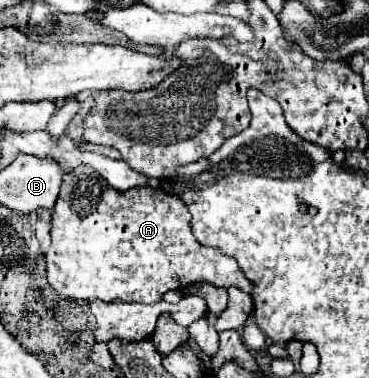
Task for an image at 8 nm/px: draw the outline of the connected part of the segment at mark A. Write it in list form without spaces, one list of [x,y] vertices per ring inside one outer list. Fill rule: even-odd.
[[[79,167],[63,175],[61,193],[53,207],[51,247],[45,251],[45,263],[49,285],[59,295],[69,299],[101,299],[107,303],[113,299],[123,299],[129,303],[151,305],[161,301],[163,293],[171,289],[181,291],[195,283],[209,283],[225,289],[239,287],[245,293],[253,291],[245,275],[241,275],[237,261],[227,259],[227,255],[221,255],[221,251],[213,251],[213,247],[199,245],[197,239],[193,239],[189,227],[189,209],[175,195],[151,187],[119,193],[109,187],[103,177],[91,171],[91,167]]]

